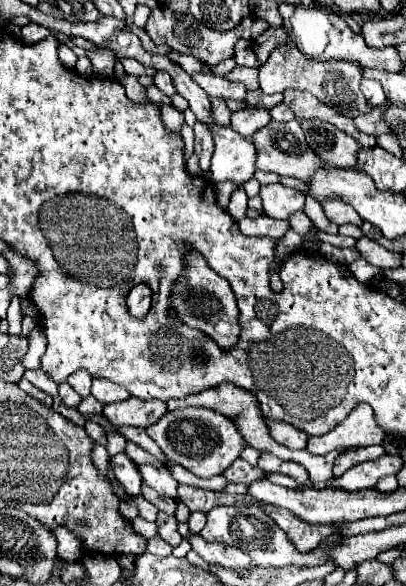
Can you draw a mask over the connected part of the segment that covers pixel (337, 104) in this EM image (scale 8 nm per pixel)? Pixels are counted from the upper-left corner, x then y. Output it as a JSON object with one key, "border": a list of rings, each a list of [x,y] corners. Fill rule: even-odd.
{"border":[[[278,47],[266,65],[260,67],[260,89],[264,93],[282,93],[284,89],[300,89],[300,91],[310,91],[314,97],[318,97],[322,103],[338,109],[342,115],[354,117],[354,115],[364,115],[370,113],[372,107],[364,99],[360,91],[362,80],[362,68],[350,61],[310,61],[306,55],[302,55],[294,47]]]}

